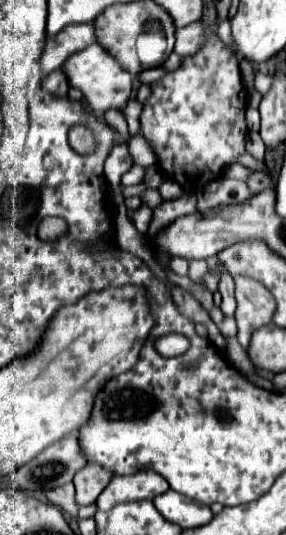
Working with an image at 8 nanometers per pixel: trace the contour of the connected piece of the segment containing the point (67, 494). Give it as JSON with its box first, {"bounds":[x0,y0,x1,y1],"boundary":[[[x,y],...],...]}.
{"bounds":[45,483,79,519],"boundary":[[[67,483],[59,489],[53,489],[53,491],[45,491],[45,497],[57,505],[59,509],[63,509],[65,513],[69,513],[73,519],[77,519],[77,511],[79,511],[79,505],[75,501],[75,489],[73,489],[73,483]]]}

